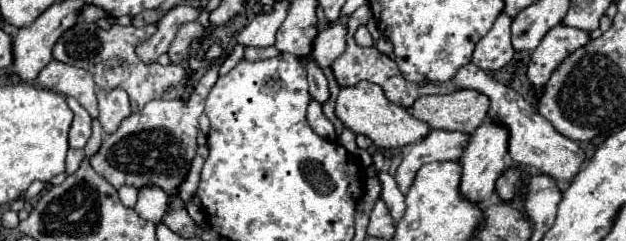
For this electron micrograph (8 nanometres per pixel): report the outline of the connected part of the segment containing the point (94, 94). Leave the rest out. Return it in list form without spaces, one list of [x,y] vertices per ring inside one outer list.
[[[50,61],[38,75],[38,83],[44,89],[52,89],[56,93],[74,97],[90,115],[92,119],[98,119],[98,91],[110,91],[100,89],[90,71],[78,69],[60,61]]]

